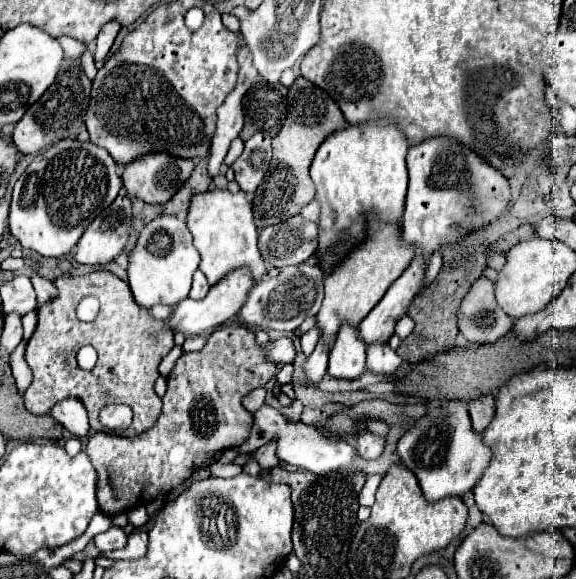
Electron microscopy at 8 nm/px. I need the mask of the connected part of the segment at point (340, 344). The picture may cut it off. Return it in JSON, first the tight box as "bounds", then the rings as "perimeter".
{"bounds":[328,323,366,379],"perimeter":[[[342,323],[330,349],[328,373],[340,379],[356,379],[364,373],[366,345],[358,339],[358,327]]]}

